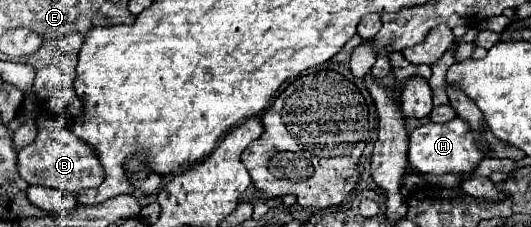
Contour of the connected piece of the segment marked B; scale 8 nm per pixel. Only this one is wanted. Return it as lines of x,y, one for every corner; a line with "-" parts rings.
52,114
37,117
37,137
33,143
25,145
17,153
17,173
29,185
47,185
65,189
73,195
79,195
85,189
99,187
103,181
103,169
97,159
95,149
85,141
75,137
67,126
66,119

